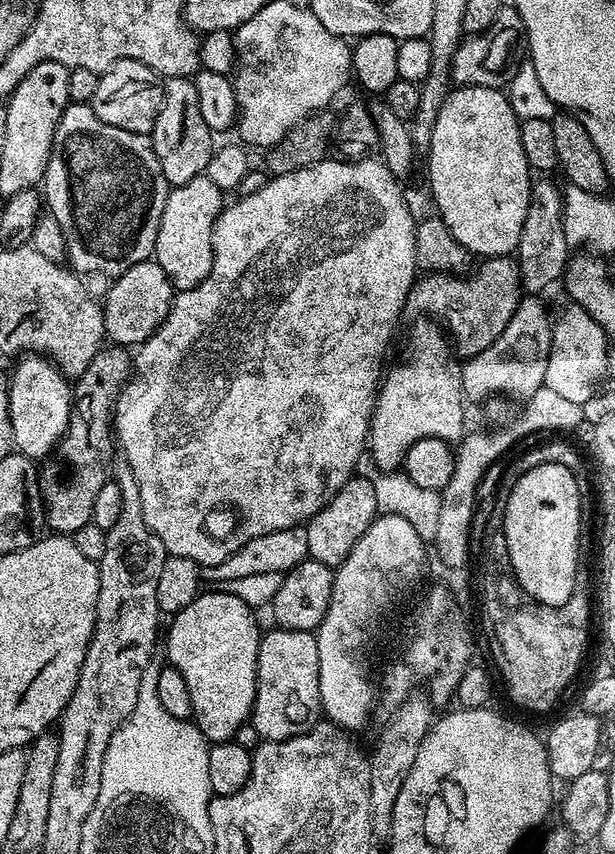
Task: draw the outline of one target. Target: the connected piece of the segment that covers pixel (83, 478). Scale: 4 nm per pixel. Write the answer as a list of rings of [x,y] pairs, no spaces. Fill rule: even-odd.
[[[104,346],[98,354],[94,354],[94,359],[90,366],[80,376],[75,377],[72,389],[72,409],[68,415],[68,431],[59,442],[58,453],[60,460],[66,467],[61,470],[60,480],[57,484],[45,483],[42,488],[42,495],[46,505],[46,524],[53,533],[71,534],[82,530],[82,526],[92,523],[92,511],[94,510],[94,498],[98,498],[98,490],[110,478],[110,469],[113,467],[112,448],[114,452],[114,409],[121,399],[120,391],[124,388],[124,383],[128,380],[129,374],[133,371],[134,360],[129,349],[124,346]]]

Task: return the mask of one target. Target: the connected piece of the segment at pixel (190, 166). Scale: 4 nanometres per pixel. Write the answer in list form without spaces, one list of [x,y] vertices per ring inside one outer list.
[[[169,76],[164,80],[162,110],[158,110],[158,118],[152,127],[150,139],[154,154],[158,154],[158,166],[162,166],[162,174],[166,174],[166,182],[172,188],[182,186],[190,182],[190,178],[198,178],[207,173],[214,151],[214,134],[206,126],[202,110],[198,107],[195,79]]]

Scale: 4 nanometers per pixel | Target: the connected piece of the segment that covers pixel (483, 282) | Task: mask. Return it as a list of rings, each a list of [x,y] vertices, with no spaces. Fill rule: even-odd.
[[[512,256],[481,259],[467,274],[424,274],[412,285],[407,311],[442,322],[457,357],[477,356],[506,330],[522,299],[520,265]]]

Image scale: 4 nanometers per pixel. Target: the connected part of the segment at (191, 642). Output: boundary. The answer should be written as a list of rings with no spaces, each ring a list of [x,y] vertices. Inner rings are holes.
[[[219,590],[201,591],[199,596],[194,598],[194,602],[190,602],[190,606],[186,606],[182,611],[175,613],[171,617],[172,625],[168,628],[168,660],[167,663],[173,668],[177,668],[182,674],[182,678],[186,678],[186,690],[190,690],[190,702],[192,703],[192,716],[194,723],[199,728],[200,733],[205,740],[209,742],[228,742],[233,739],[235,731],[238,730],[251,717],[252,703],[256,697],[256,671],[258,670],[258,650],[260,649],[260,638],[262,628],[256,625],[257,613],[250,606],[246,606],[246,602],[242,602],[242,598],[238,598],[234,594],[226,594]]]

